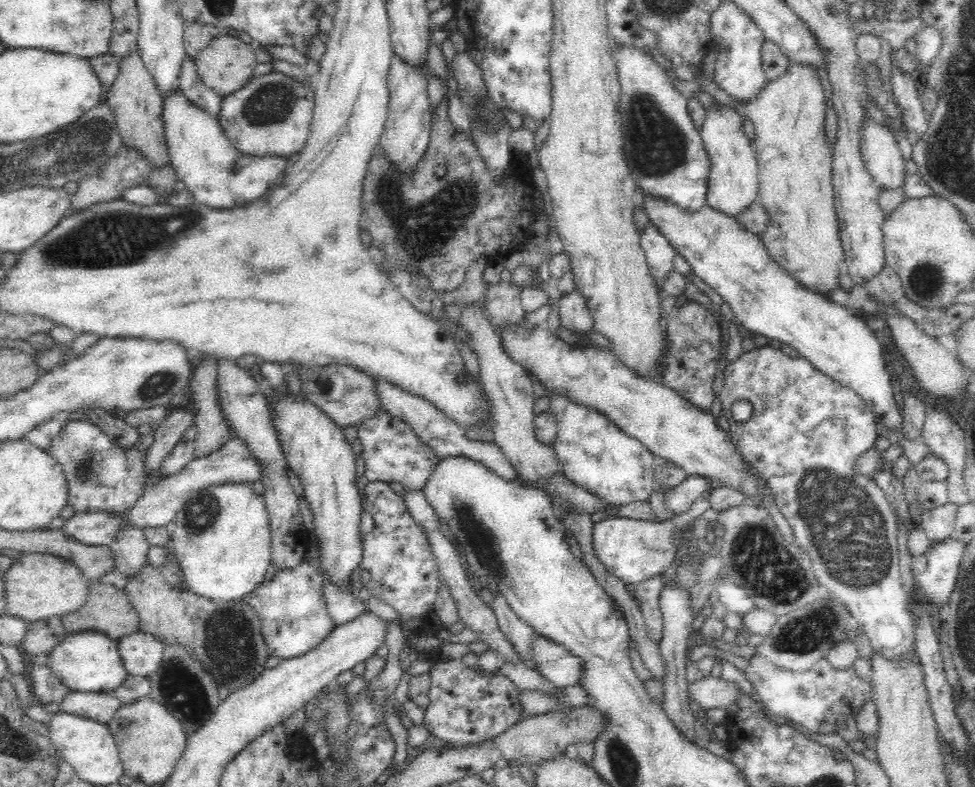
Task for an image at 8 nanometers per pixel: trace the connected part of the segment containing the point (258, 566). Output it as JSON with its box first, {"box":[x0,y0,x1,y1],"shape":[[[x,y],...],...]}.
{"box":[171,483,271,600],"shape":[[[228,483],[211,486],[190,496],[178,512],[176,528],[171,535],[172,547],[184,573],[186,590],[209,600],[240,600],[264,580],[271,563],[271,530],[263,496],[252,491],[248,483]]]}

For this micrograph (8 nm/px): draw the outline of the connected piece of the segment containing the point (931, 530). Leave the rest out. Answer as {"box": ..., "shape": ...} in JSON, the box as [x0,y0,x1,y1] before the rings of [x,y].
{"box":[917,503,958,545],"shape":[[[947,503],[946,505],[938,506],[934,509],[923,510],[917,513],[920,527],[924,529],[927,537],[932,541],[931,545],[935,545],[937,542],[943,541],[945,538],[952,536],[958,508],[957,505]]]}

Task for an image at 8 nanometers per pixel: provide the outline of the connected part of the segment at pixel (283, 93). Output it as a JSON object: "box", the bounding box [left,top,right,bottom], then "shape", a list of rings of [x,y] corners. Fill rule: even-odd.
{"box":[218,70,314,158],"shape":[[[273,70],[253,76],[242,88],[223,96],[218,119],[229,141],[247,156],[280,155],[288,158],[307,142],[314,105],[312,84],[298,82]]]}

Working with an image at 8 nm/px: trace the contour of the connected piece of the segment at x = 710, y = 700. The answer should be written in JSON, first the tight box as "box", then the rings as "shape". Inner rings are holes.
{"box":[688,677,741,708],"shape":[[[708,677],[696,680],[688,685],[689,698],[698,703],[698,707],[725,708],[736,704],[741,688],[735,682],[725,681],[722,677]]]}

